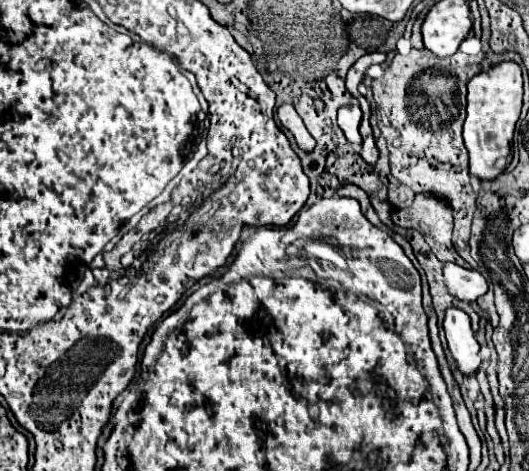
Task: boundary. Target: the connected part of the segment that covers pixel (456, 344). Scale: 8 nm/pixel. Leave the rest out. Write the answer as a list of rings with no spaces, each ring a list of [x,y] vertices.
[[[448,308],[442,326],[446,332],[448,348],[462,374],[468,376],[476,372],[480,366],[480,344],[472,332],[470,316],[460,308]]]

